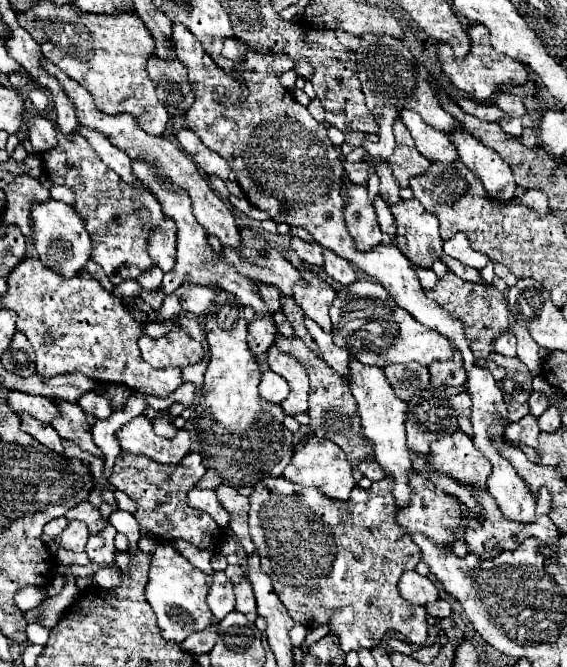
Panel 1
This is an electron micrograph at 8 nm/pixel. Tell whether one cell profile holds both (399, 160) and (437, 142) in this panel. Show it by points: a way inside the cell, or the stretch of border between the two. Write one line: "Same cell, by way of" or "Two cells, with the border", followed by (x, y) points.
Two cells, with the border (399, 120), (406, 125), (408, 131), (412, 134), (416, 149), (431, 163)

